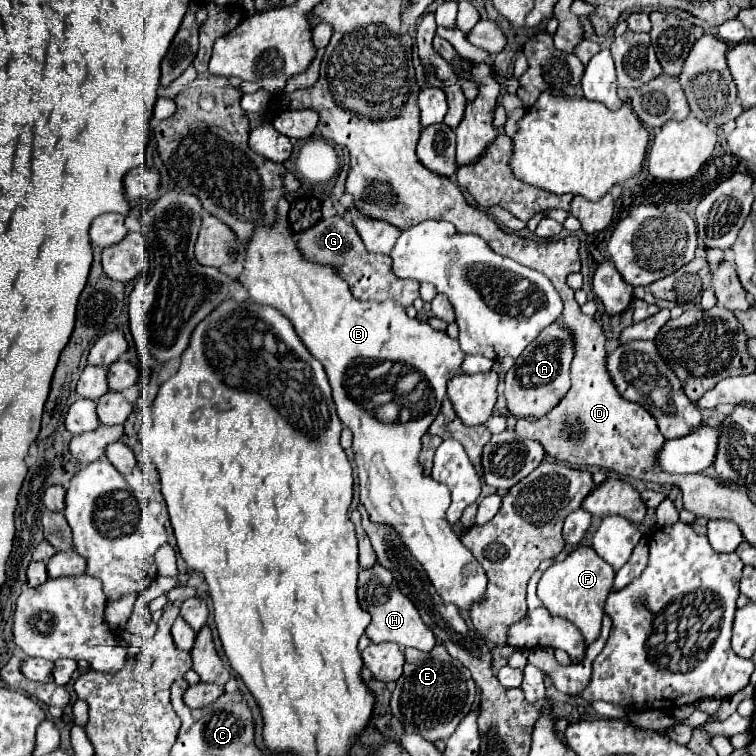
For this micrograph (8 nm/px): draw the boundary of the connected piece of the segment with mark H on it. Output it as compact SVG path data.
M375 563L371 569L359 569L357 597L359 597L359 605L371 613L371 623L365 631L365 635L371 639L371 643L393 641L403 649L415 647L419 651L429 651L435 647L433 631L423 623L415 605L399 591L389 569L381 567L379 563Z

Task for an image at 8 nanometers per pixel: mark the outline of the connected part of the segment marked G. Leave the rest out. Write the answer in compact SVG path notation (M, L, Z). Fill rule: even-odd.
M331 217L331 219L321 219L307 231L297 233L297 247L301 249L305 259L311 259L313 263L319 265L333 265L339 269L341 277L349 283L353 295L359 301L399 301L403 307L409 307L417 297L419 297L419 283L417 281L401 281L391 273L389 257L387 255L377 255L365 251L365 245L361 237L357 235L355 227L351 221L343 217Z

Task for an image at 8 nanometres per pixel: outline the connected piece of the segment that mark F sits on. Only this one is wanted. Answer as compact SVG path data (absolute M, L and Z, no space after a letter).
M575 547L565 561L553 563L541 577L537 595L543 601L543 605L559 617L567 617L571 623L575 623L587 643L593 643L599 637L601 631L601 619L603 619L603 605L605 599L613 587L615 571L609 563L605 563L593 547Z

